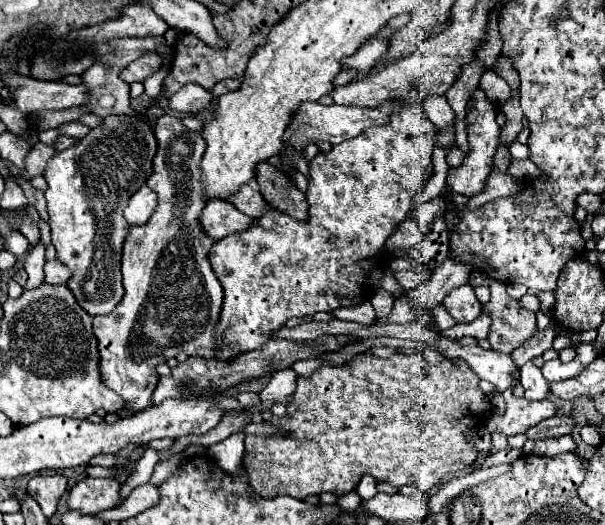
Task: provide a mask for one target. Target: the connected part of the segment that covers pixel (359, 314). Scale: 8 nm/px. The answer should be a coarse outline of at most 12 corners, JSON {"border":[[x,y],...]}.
{"border":[[369,301],[331,313],[343,321],[371,325],[375,309]]}

